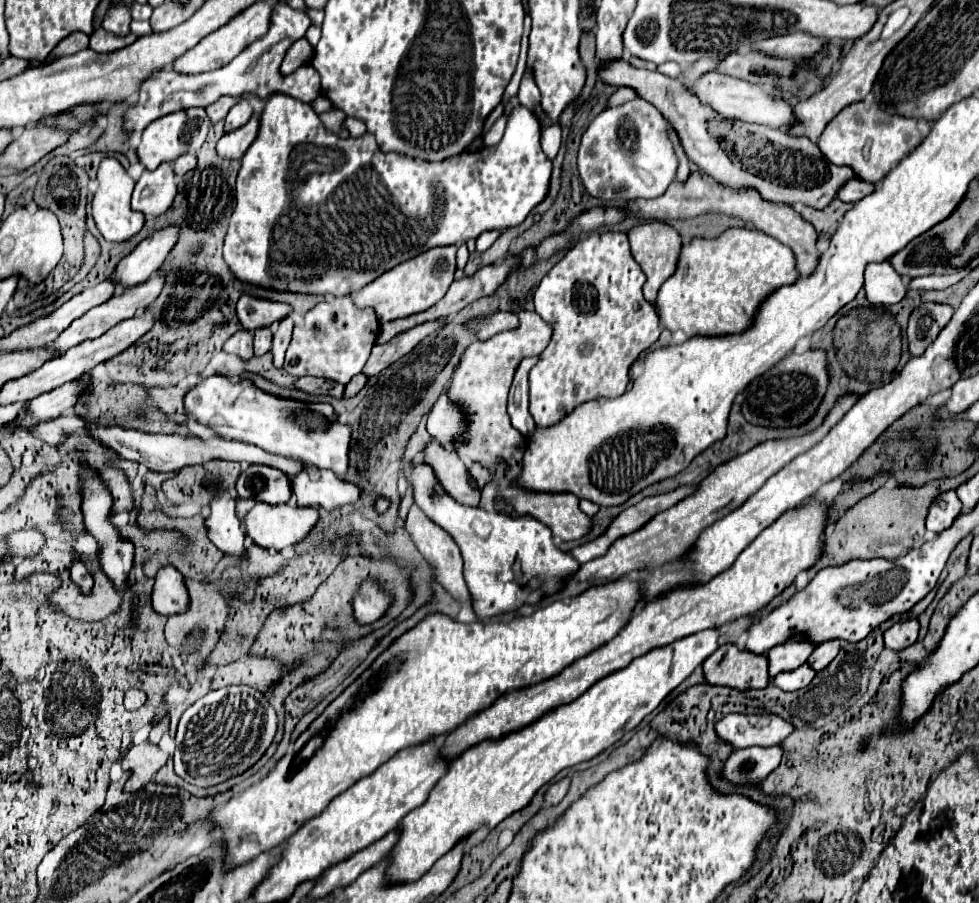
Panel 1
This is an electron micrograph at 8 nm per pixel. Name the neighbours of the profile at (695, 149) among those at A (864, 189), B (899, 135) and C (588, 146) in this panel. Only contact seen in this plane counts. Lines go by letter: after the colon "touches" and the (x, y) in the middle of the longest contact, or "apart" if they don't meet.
A: touches (843, 185)
B: touches (833, 162)
C: touches (654, 106)

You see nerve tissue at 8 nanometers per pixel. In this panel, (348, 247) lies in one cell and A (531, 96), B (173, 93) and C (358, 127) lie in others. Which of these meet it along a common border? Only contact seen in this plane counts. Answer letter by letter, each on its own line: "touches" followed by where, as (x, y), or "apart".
A: touches (525, 105)
B: touches (289, 96)
C: touches (358, 136)

